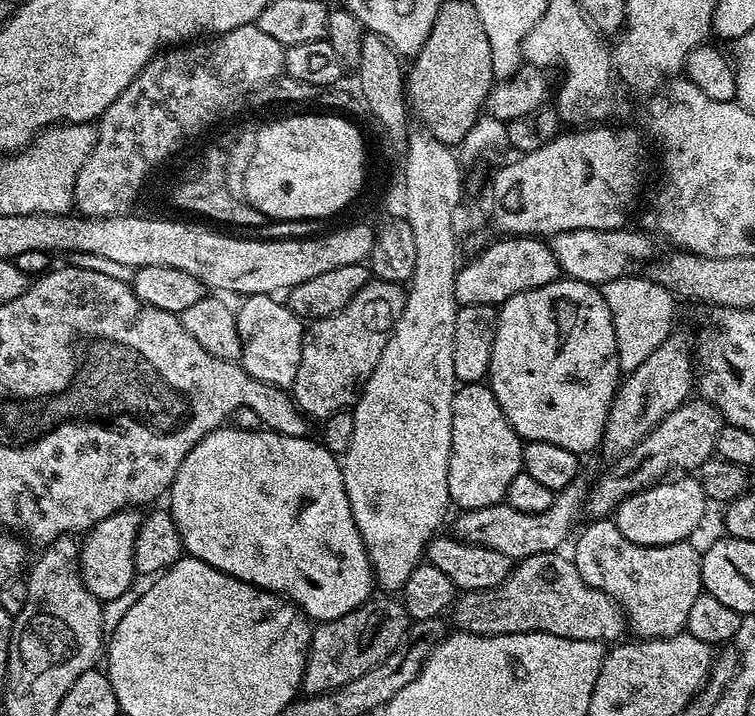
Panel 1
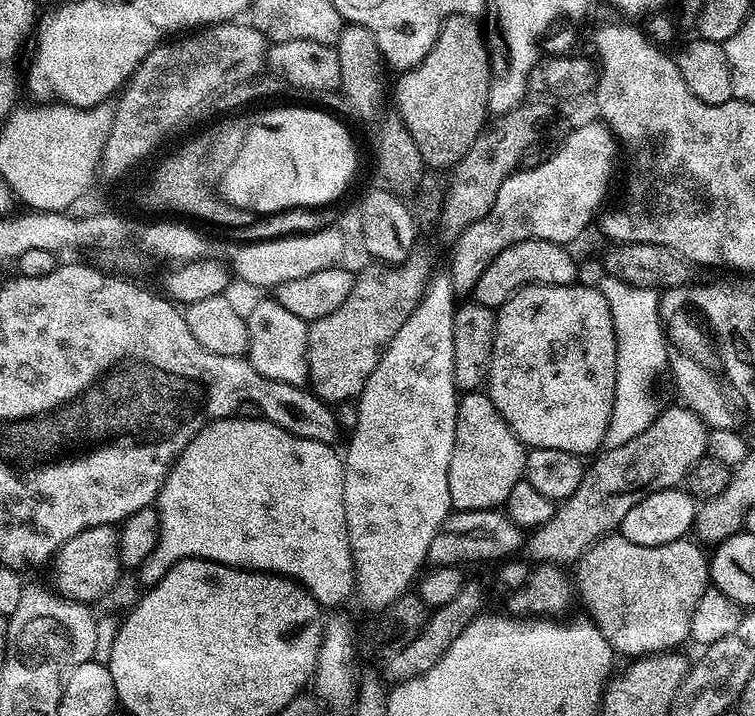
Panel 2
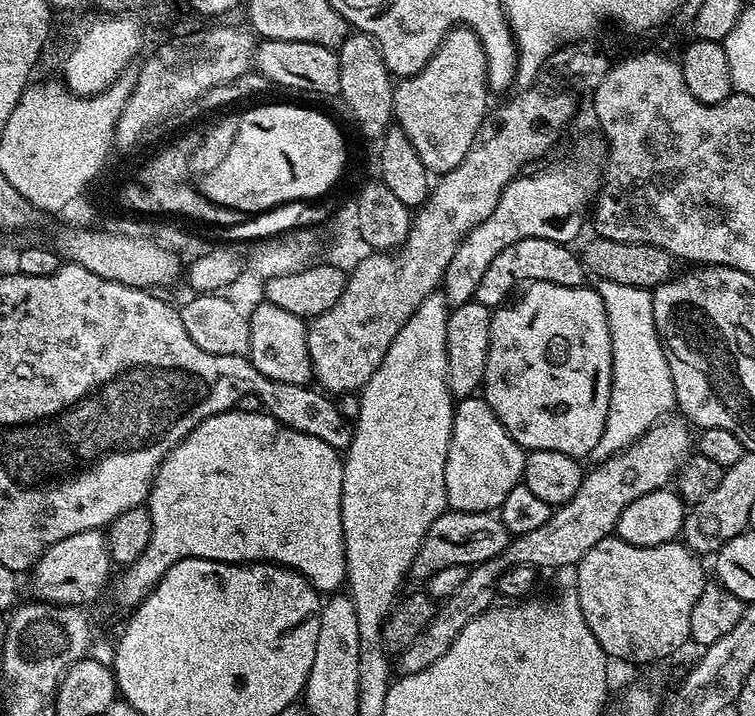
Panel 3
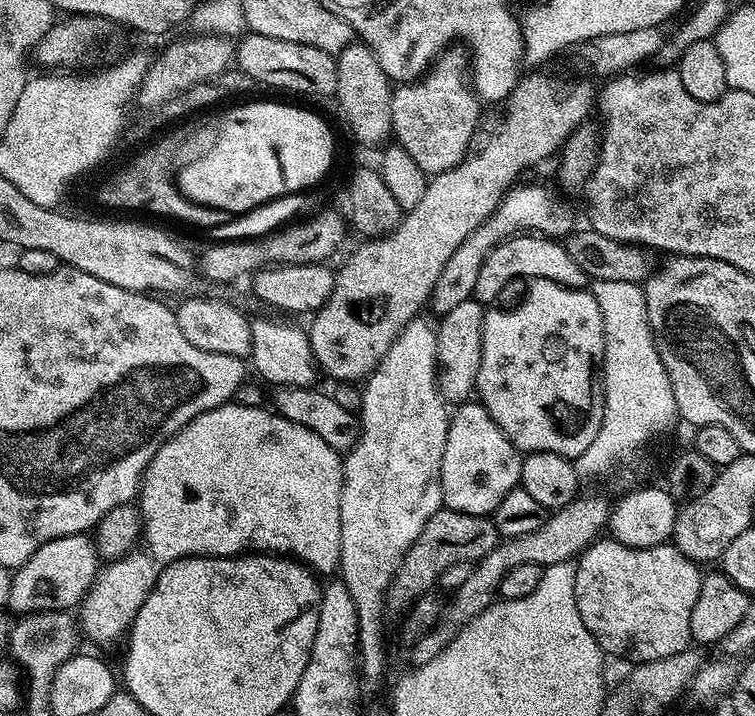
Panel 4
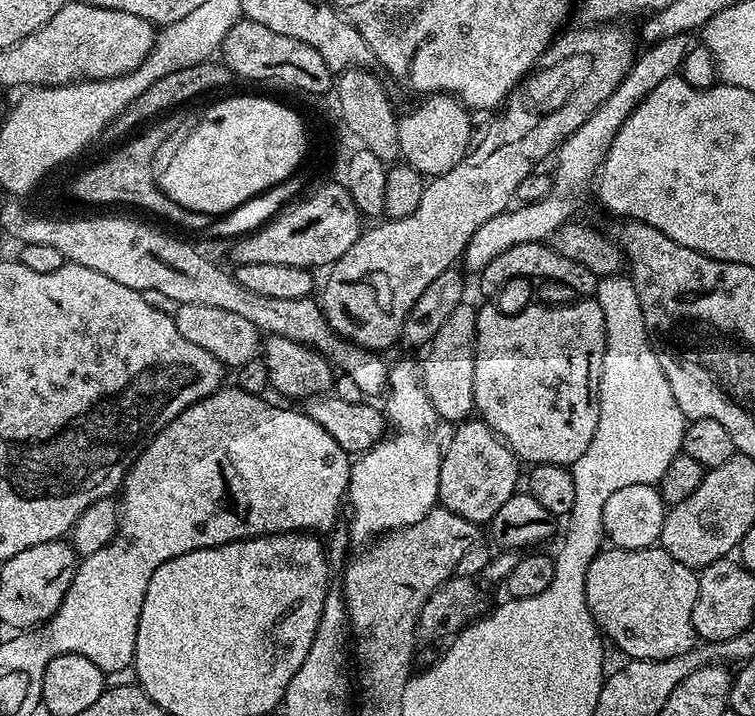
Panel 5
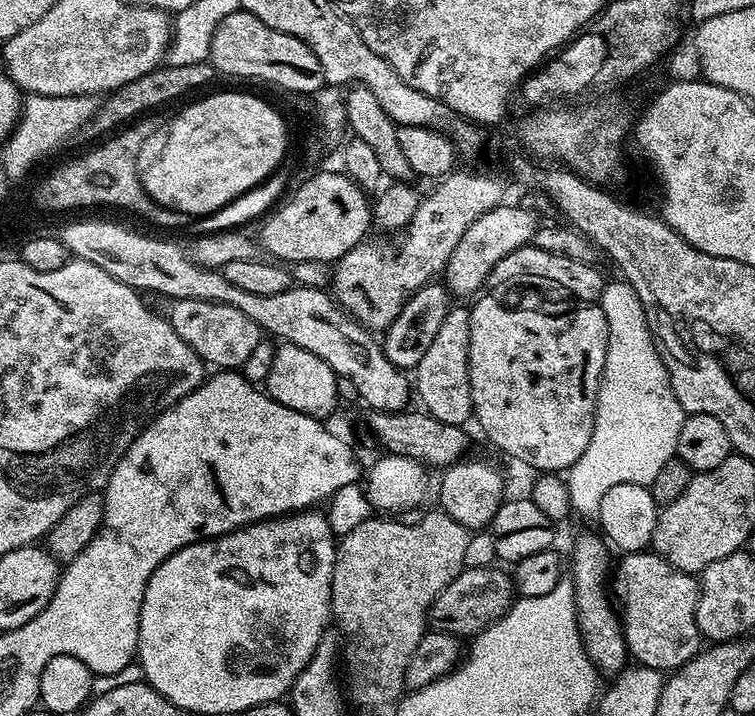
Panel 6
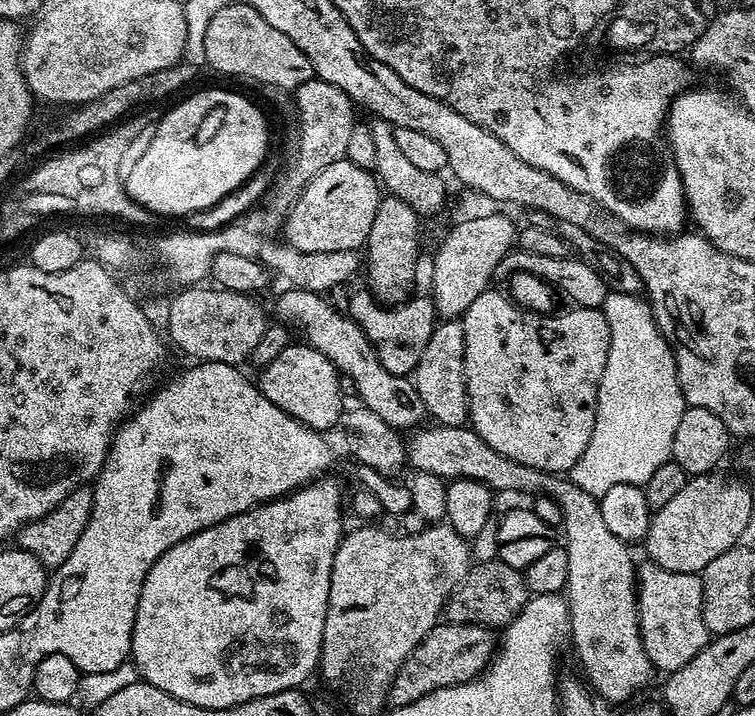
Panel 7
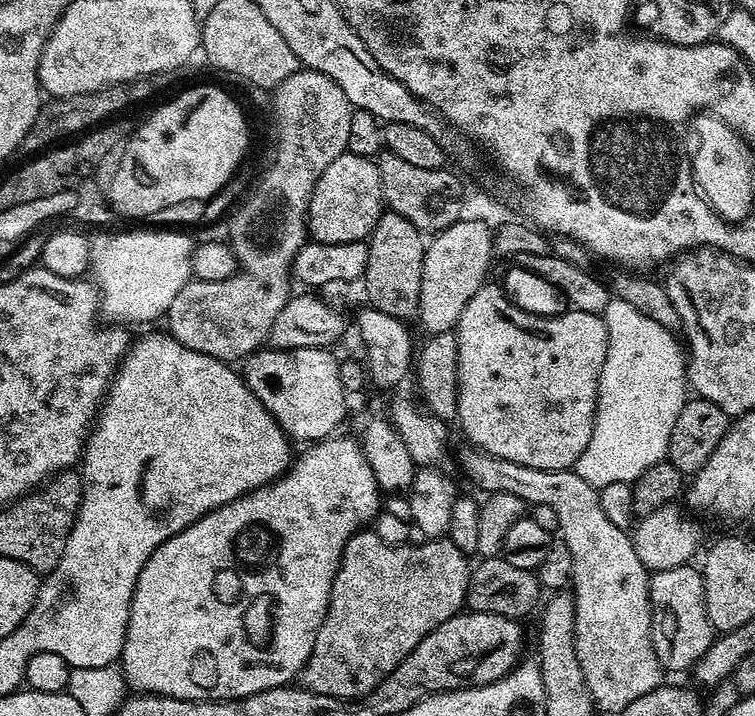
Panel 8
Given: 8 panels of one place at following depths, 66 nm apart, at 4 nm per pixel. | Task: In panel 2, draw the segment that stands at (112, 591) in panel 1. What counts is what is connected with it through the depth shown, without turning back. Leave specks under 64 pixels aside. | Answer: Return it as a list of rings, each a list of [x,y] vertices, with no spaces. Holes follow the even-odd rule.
[[[103,524],[70,538],[70,542],[60,547],[54,558],[55,563],[55,587],[63,595],[81,602],[102,599],[119,582],[122,573],[117,529],[111,524]]]

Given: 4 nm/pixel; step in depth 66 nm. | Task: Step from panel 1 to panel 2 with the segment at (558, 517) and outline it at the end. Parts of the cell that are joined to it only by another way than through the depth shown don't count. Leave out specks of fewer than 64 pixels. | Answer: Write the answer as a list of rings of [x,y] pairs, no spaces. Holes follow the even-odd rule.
[[[474,510],[473,512],[453,511],[444,520],[444,527],[430,542],[428,560],[433,565],[462,566],[470,560],[503,561],[521,551],[526,536],[522,529],[500,510]]]

